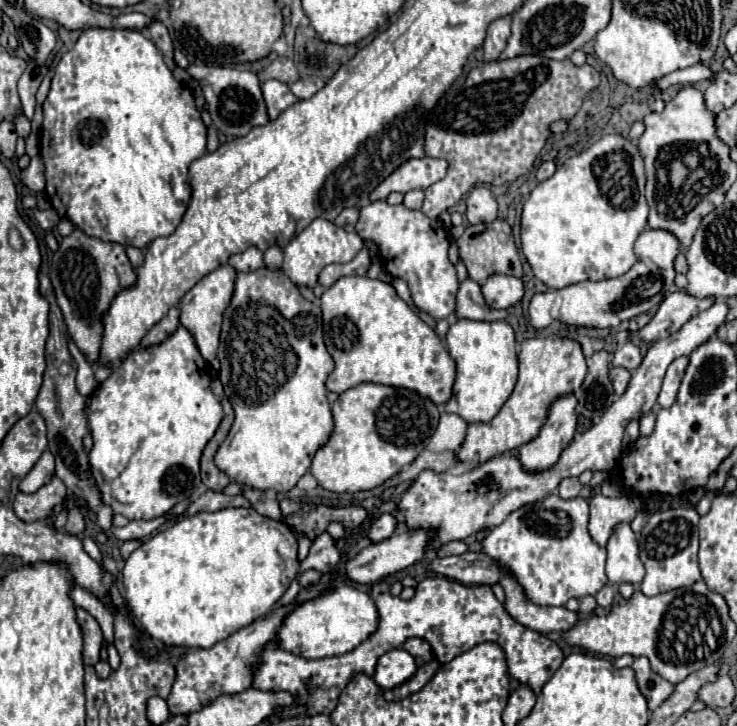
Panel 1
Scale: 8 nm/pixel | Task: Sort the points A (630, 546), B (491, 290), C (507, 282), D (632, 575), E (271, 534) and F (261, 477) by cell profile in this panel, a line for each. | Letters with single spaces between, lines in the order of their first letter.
A D
B C
E
F

